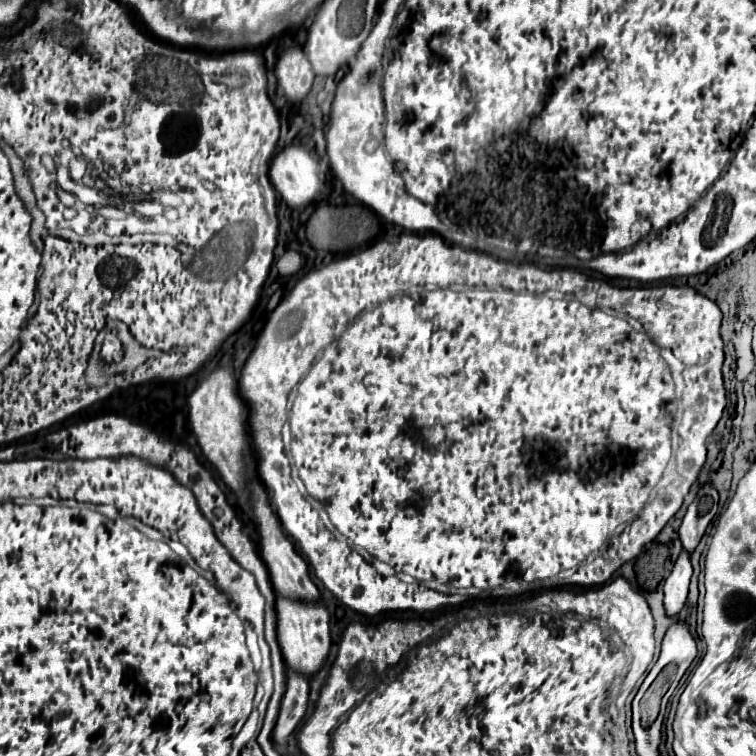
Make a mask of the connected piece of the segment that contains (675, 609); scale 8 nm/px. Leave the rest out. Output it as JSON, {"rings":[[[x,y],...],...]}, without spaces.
{"rings":[[[683,551],[681,557],[677,559],[671,575],[667,577],[663,591],[665,591],[665,613],[667,617],[675,617],[681,613],[687,601],[687,591],[689,591],[689,579],[691,579],[691,563],[689,563],[689,553]]]}

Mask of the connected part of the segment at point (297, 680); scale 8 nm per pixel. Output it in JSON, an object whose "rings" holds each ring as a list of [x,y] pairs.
{"rings":[[[289,673],[287,679],[287,691],[281,703],[279,719],[275,725],[275,737],[279,743],[287,743],[289,737],[297,731],[301,725],[309,705],[309,683],[303,675],[299,673]]]}

